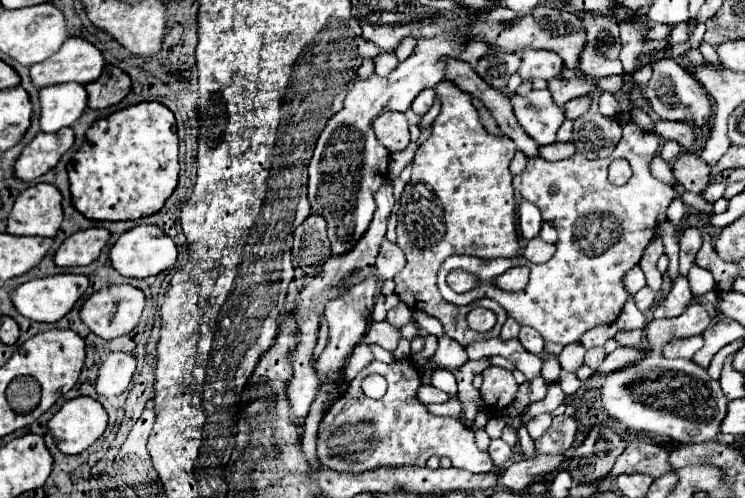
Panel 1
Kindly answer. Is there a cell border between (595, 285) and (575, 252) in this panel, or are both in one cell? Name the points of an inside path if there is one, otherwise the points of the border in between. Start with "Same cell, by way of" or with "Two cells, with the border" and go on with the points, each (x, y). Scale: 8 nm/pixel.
Same cell, by way of (573, 264)

